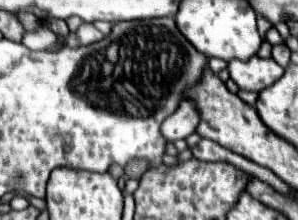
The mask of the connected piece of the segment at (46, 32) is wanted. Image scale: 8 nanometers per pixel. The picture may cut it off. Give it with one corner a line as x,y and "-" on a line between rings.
40,27
36,31
30,31
26,33
26,39
22,39
22,43
28,47
28,49
48,49
52,47
56,41
64,43
64,37
58,37
56,33
52,33
48,27

